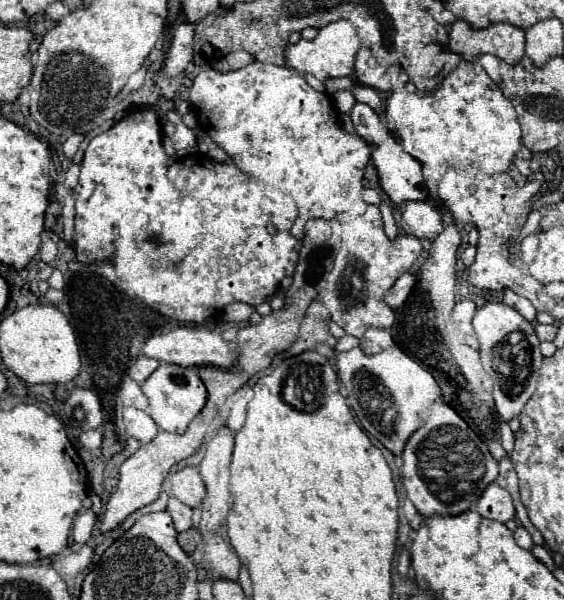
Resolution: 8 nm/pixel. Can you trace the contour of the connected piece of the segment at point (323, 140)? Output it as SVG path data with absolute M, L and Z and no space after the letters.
M257 60L245 68L227 74L207 68L195 78L191 94L191 104L211 122L211 138L225 148L235 164L251 178L261 180L269 186L277 186L279 190L295 198L299 214L293 222L291 234L297 240L305 238L307 220L333 220L339 214L347 212L353 202L361 198L365 170L371 162L369 146L355 132L349 132L343 126L341 114L333 110L323 92L313 90L293 68L281 68Z

